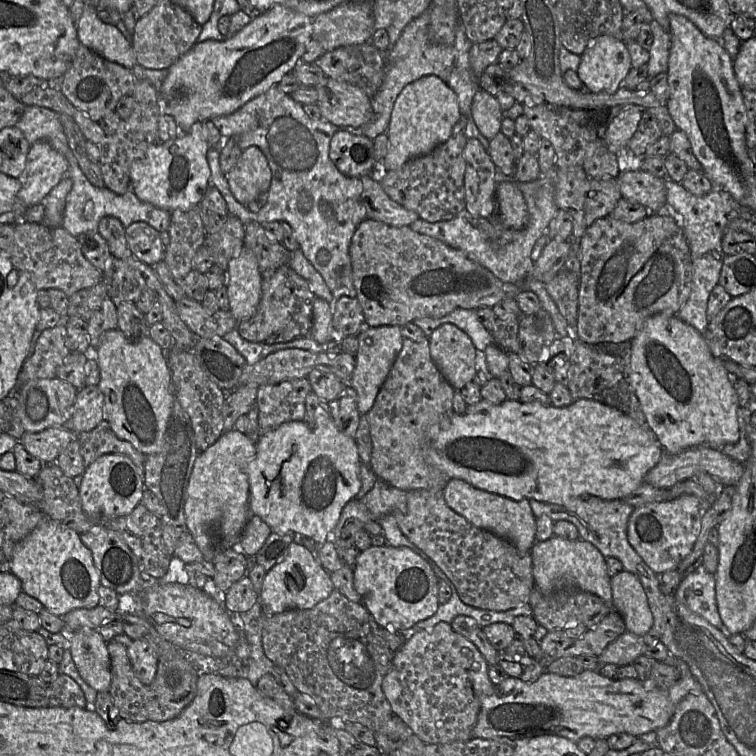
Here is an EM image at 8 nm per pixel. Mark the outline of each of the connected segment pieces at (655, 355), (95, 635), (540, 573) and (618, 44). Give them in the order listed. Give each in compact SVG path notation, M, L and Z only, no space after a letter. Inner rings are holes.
M656 314L647 318L628 345L629 378L653 432L665 452L675 455L696 446L719 449L740 438L740 409L733 380L711 352L705 337L676 315Z
M81 628L70 642L71 656L82 679L97 692L109 691L110 656L101 634L96 629Z
M552 536L545 541L536 541L530 550L534 586L543 594L556 590L574 588L602 598L612 609L612 588L605 557L590 542L568 540Z
M601 35L591 41L576 71L584 90L613 94L632 68L631 57L624 41Z

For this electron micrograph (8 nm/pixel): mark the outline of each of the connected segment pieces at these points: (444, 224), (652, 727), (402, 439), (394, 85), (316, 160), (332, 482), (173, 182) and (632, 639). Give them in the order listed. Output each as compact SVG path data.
M555 170L547 171L544 176L533 182L519 182L514 177L507 177L496 171L496 182L514 182L521 191L526 202L528 211L528 221L521 230L513 230L503 227L496 219L496 215L491 217L494 221L494 236L483 237L481 232L474 228L465 217L459 214L451 220L429 223L422 219L413 222L410 227L413 231L435 238L446 245L464 252L471 260L477 262L489 270L496 278L504 283L523 284L531 270L534 262L531 259L532 249L539 238L547 234L549 223L557 214L559 209L554 202L554 182Z
M671 656L662 661L679 670L679 679L667 688L644 686L638 679L609 679L598 670L584 670L575 676L560 676L545 671L533 682L507 677L495 686L494 693L483 699L473 737L492 739L515 747L522 738L558 735L573 742L585 736L607 739L613 734L627 733L636 738L665 727L680 701L702 686L689 666Z
M427 336L421 341L404 338L402 349L381 386L373 407L365 415L372 440L369 467L378 479L403 491L443 490L451 478L430 462L429 445L440 432L442 419L453 412L454 392L455 389L443 377L431 358Z
M430 7L407 24L397 42L387 50L385 77L381 87L371 98L373 117L365 125L352 129L352 133L364 135L371 140L380 134L386 134L393 106L400 92L407 84L429 75L439 77L453 90L457 96L461 116L472 115L472 101L480 89L479 78L473 73L469 60L472 43L467 38L463 25L459 22L455 31L455 41L452 45L433 44L429 40L429 25Z
M277 85L270 87L269 90L267 90L265 93L248 101L245 105L236 110L234 113L225 116L214 117L211 118L210 121L219 130L224 140L227 140L230 137L235 137L242 151L244 151L246 148L250 146L256 146L262 151L262 153L267 159L272 176L271 176L270 188L268 192L265 194L265 204L260 208L258 212L267 213L267 222L285 221L291 226L293 231L293 236L299 243L299 249L303 252L305 258L321 274L334 299L338 300L342 296L356 298L356 289L353 283L353 271L352 271L351 257L349 254L349 247L356 228L362 221L367 219L366 208L361 201L363 185L360 178L349 177L342 174L329 158L330 141L332 136L339 129L349 129L349 128L339 128L326 120L310 119L304 112L303 105L294 101L290 95L282 92Z
M332 406L331 414L316 419L316 426L314 429L310 429L304 421L283 423L277 429L260 436L259 440L256 442L256 455L248 464L250 516L259 516L271 528L272 532L277 534L302 534L303 536L312 539L316 544L323 544L330 539L332 532L339 522L341 512L345 505L352 499L356 498L361 489L360 464L361 460L355 439L346 436L336 427L332 416Z
M196 122L187 133L167 142L156 142L142 158L130 167L131 189L143 202L169 212L189 210L199 205L206 189L211 185L211 172L207 162L209 144L202 133L202 122Z
M625 631L598 656L599 666L632 664L639 655L644 654L646 645L643 636Z

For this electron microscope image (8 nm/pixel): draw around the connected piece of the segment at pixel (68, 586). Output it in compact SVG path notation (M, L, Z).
M45 518L16 544L10 572L21 581L22 592L37 599L58 617L74 609L90 609L99 605L101 582L91 551L82 543L80 534L50 518Z

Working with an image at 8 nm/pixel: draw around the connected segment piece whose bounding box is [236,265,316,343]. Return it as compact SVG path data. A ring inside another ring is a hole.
M283 265L269 276L262 278L262 293L257 311L248 320L238 322L236 329L240 336L251 342L265 342L273 333L298 329L301 336L309 335L312 326L313 303L316 295L307 281L289 265Z

